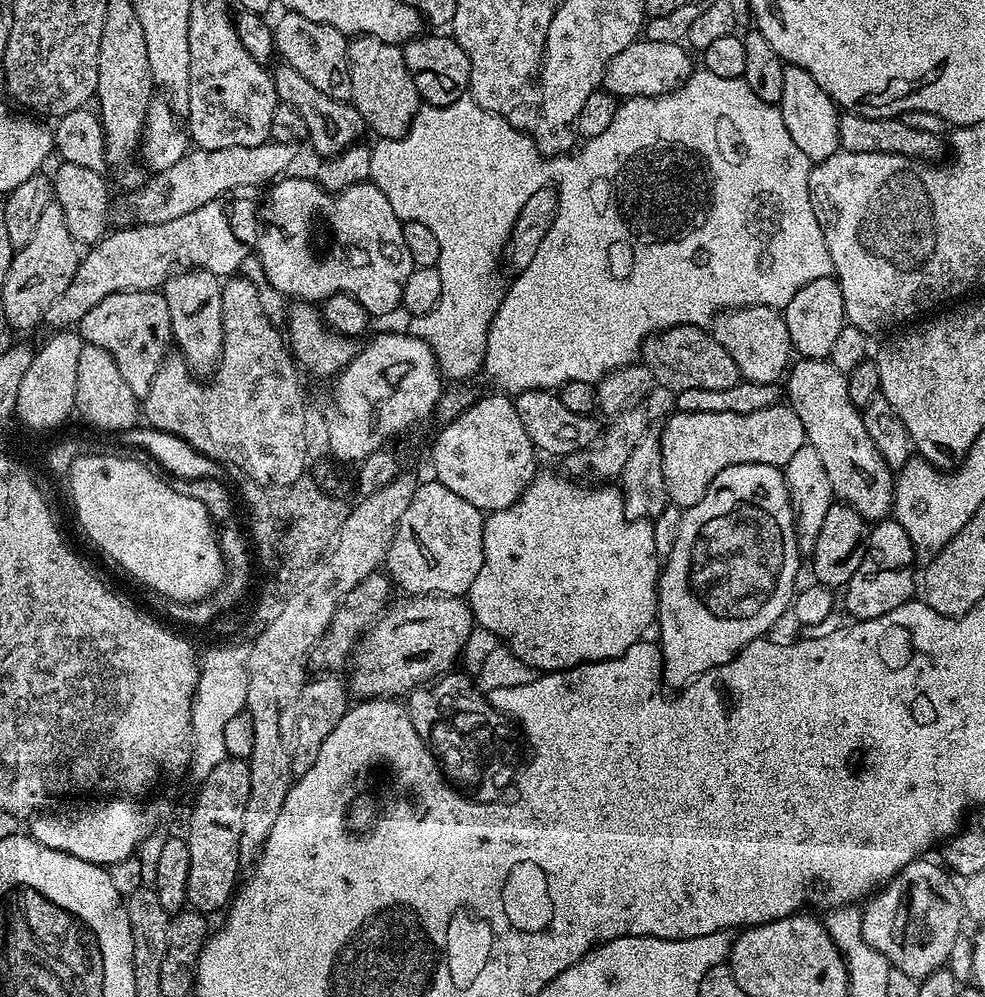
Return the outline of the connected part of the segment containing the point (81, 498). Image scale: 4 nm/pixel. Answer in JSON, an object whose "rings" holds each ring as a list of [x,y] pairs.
{"rings":[[[120,454],[80,456],[74,460],[66,481],[72,491],[76,520],[84,527],[85,534],[110,559],[117,560],[134,579],[141,580],[158,595],[168,596],[164,598],[172,602],[207,600],[224,580],[224,559],[220,553],[218,532],[206,506],[202,506],[198,498],[186,498],[186,494],[170,490],[167,479],[150,474],[150,470],[138,466],[138,462],[125,460]]]}

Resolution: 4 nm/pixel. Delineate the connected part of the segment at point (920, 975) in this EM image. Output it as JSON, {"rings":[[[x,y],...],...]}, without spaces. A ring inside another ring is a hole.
{"rings":[[[921,858],[908,863],[894,879],[889,880],[884,887],[879,889],[865,903],[863,912],[861,913],[863,918],[863,938],[865,938],[867,944],[871,946],[871,948],[878,950],[879,953],[882,953],[882,955],[888,960],[891,967],[900,969],[904,974],[909,974],[910,977],[914,977],[919,980],[928,977],[930,973],[934,973],[940,967],[945,967],[947,965],[947,959],[954,950],[954,946],[960,932],[960,924],[961,922],[964,922],[959,885],[955,881],[954,883],[952,882],[953,877],[939,863],[936,865],[932,862],[928,862],[927,860],[928,859],[926,858]]]}

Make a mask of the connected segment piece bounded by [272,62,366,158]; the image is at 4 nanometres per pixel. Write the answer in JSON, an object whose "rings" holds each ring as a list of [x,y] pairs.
{"rings":[[[280,62],[277,65],[272,72],[276,99],[281,104],[294,106],[294,110],[302,114],[308,131],[307,143],[312,144],[313,150],[318,154],[317,157],[337,156],[363,137],[360,135],[366,132],[366,125],[362,114],[358,114],[353,104],[348,100],[330,98],[330,94],[322,94],[322,90],[317,90],[311,82],[306,82],[306,78],[302,78],[302,74],[298,74],[298,70],[294,70],[289,64]]]}

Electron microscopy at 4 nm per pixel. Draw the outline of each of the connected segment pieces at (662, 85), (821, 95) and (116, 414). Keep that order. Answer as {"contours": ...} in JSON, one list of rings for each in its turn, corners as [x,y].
{"contours":[[[[637,38],[626,50],[614,54],[604,71],[603,91],[617,98],[629,96],[664,96],[681,87],[694,71],[689,49],[680,42],[654,42]]],[[[793,64],[785,67],[782,74],[782,98],[778,107],[782,114],[782,122],[786,122],[786,130],[790,130],[790,138],[794,138],[798,150],[802,150],[806,158],[819,162],[841,151],[838,138],[841,113],[836,103],[826,94],[826,90],[822,90],[822,86],[818,86],[818,82],[810,78],[805,68]]],[[[85,344],[82,354],[78,354],[75,411],[78,416],[80,412],[81,418],[86,422],[85,425],[105,434],[111,432],[121,434],[128,428],[137,427],[138,424],[138,397],[134,394],[134,390],[130,390],[130,386],[126,386],[112,355],[93,344]]]]}

